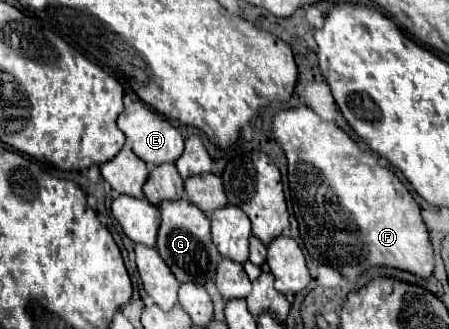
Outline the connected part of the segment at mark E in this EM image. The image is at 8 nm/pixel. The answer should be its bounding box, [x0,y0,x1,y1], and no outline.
[117,101,183,167]

